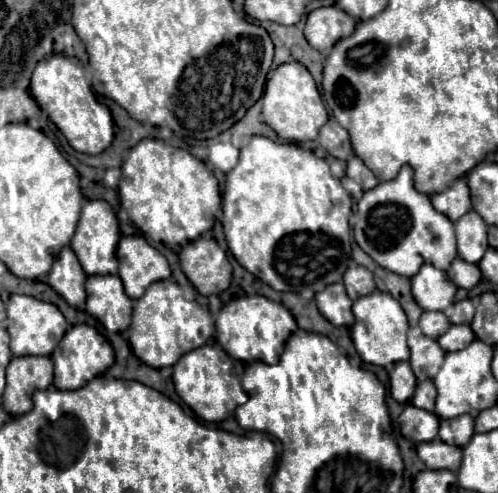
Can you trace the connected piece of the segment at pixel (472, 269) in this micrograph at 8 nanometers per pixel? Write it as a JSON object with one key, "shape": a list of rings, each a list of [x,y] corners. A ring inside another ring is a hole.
{"shape":[[[456,258],[452,262],[452,266],[448,268],[448,276],[450,276],[450,280],[454,280],[454,284],[458,288],[464,288],[464,290],[474,288],[482,278],[480,268],[476,264],[466,264],[462,258]]]}

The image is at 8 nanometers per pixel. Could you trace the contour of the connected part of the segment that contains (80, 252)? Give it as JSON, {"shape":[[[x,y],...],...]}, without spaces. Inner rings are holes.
{"shape":[[[88,200],[82,206],[80,220],[76,234],[70,242],[70,248],[74,248],[74,254],[78,256],[84,272],[88,276],[94,274],[116,274],[118,270],[118,260],[116,260],[116,244],[120,240],[120,230],[118,230],[118,220],[112,212],[112,206],[104,200]]]}

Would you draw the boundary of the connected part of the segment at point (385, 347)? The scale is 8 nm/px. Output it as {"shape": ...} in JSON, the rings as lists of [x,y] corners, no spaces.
{"shape":[[[372,292],[370,296],[362,296],[352,306],[354,312],[354,326],[352,326],[352,342],[356,346],[356,352],[360,358],[368,364],[376,366],[388,366],[394,362],[404,362],[410,356],[410,348],[406,344],[406,332],[408,332],[408,320],[398,304],[388,292]]]}

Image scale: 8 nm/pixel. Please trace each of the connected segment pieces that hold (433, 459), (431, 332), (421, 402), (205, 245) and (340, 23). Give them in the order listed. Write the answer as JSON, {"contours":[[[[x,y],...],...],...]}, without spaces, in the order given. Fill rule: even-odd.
{"contours":[[[[438,438],[430,440],[430,444],[418,444],[416,446],[420,460],[426,464],[426,468],[430,470],[450,470],[450,472],[458,472],[460,462],[462,462],[462,450],[454,448]]],[[[422,312],[420,330],[430,338],[440,338],[450,328],[450,320],[442,312]]],[[[424,380],[416,386],[416,392],[412,396],[412,404],[418,408],[424,408],[428,412],[434,410],[434,400],[436,400],[436,388],[432,380]]],[[[198,238],[186,244],[180,254],[180,266],[202,296],[220,294],[230,286],[232,266],[214,238]]],[[[326,6],[308,14],[304,36],[312,48],[318,52],[328,52],[338,40],[350,36],[350,32],[354,32],[354,26],[356,20],[342,12],[342,8]]]]}

